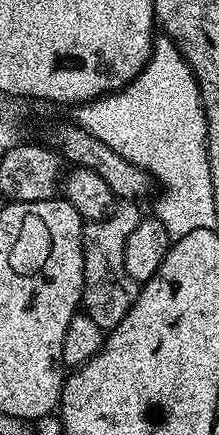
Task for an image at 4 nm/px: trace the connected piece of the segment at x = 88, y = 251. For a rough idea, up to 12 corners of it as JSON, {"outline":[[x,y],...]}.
{"outline":[[120,200],[82,230],[82,310],[102,331],[140,295],[124,252],[142,211]]}

